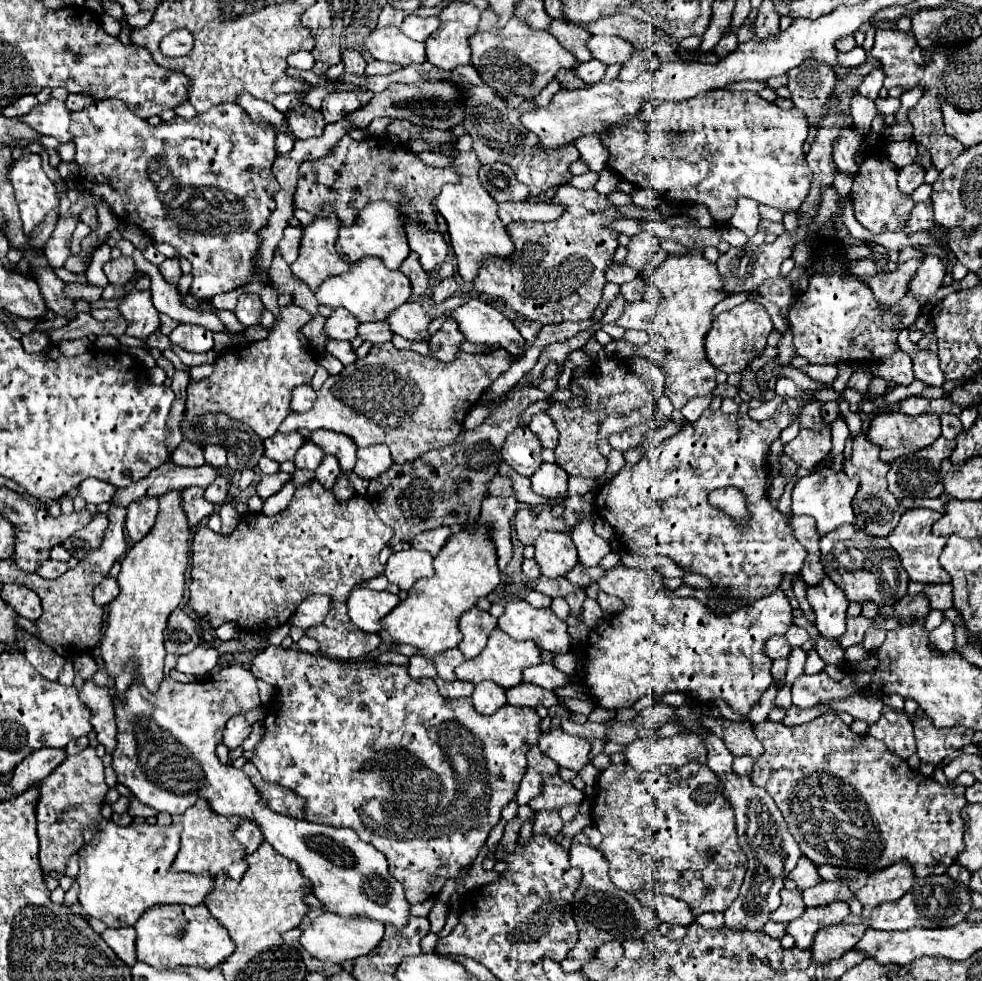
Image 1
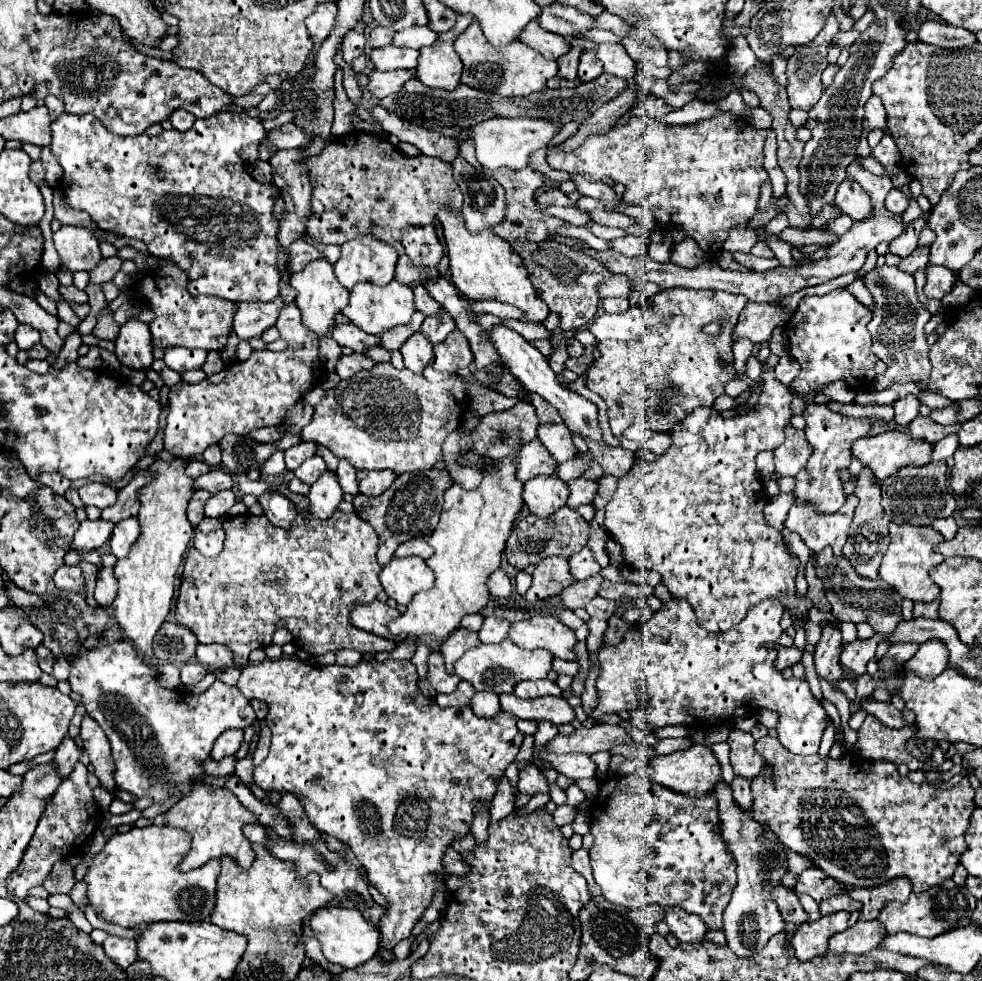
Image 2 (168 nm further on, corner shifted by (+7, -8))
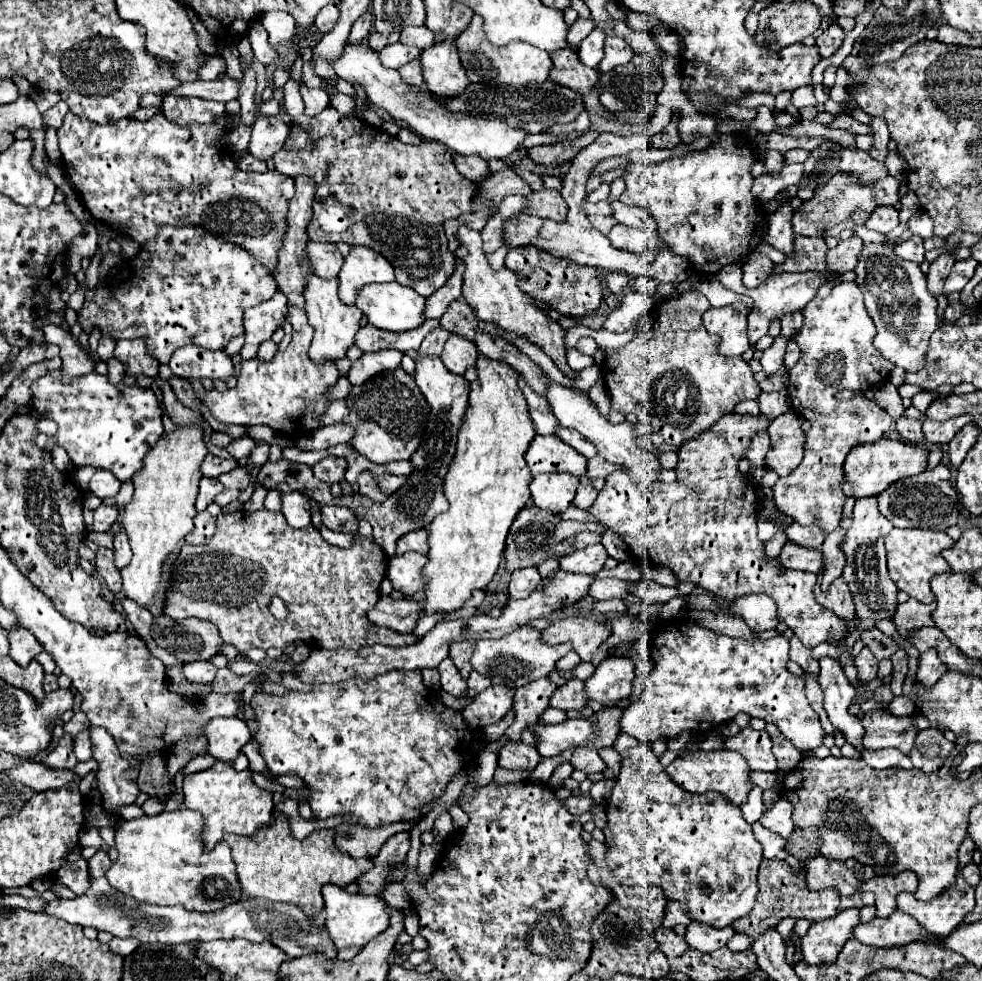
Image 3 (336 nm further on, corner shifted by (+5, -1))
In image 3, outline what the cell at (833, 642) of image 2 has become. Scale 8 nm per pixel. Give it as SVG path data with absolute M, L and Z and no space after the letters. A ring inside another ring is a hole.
M823 657L819 665L821 671L817 681L825 695L825 711L829 715L829 721L839 733L843 733L847 743L851 743L859 753L863 753L863 725L859 717L849 713L849 705L853 703L857 691L851 683L847 683L847 677L843 675L843 669L835 659Z

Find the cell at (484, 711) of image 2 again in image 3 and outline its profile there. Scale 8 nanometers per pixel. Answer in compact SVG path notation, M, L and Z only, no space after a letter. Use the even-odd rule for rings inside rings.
M491 685L481 691L463 711L463 719L471 729L483 729L485 725L499 723L507 711L513 709L513 695L515 689L507 689L505 685Z

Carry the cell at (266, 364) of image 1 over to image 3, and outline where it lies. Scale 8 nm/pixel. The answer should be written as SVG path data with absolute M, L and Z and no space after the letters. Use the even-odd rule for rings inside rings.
M289 307L287 321L293 325L293 339L283 353L277 353L271 361L263 363L257 359L243 361L241 377L235 389L227 389L219 393L217 389L207 391L203 403L221 423L235 425L267 425L277 433L289 433L299 427L299 433L311 433L321 427L319 417L329 407L327 391L339 379L339 371L335 365L315 365L307 351L313 337L313 327L307 323L307 315L303 309Z

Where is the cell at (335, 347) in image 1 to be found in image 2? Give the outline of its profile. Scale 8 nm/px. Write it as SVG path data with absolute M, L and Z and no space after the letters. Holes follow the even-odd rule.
M349 354L349 356L341 356L339 360L337 360L337 374L341 376L341 378L351 378L357 370L361 370L361 368L371 368L373 366L373 362L367 358L367 356L363 356L363 354Z

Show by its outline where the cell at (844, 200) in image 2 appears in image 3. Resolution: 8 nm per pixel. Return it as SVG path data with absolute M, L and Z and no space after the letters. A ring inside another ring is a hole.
M885 205L877 207L865 223L867 229L875 229L879 233L889 233L897 225L899 225L899 211L895 207L885 207Z

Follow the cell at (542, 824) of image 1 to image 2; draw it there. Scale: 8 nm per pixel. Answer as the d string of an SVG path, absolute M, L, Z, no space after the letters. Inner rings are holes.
M563 804L563 806L557 806L557 810L553 812L553 822L561 828L561 826L569 824L573 820L573 816L575 816L575 808L569 808Z

